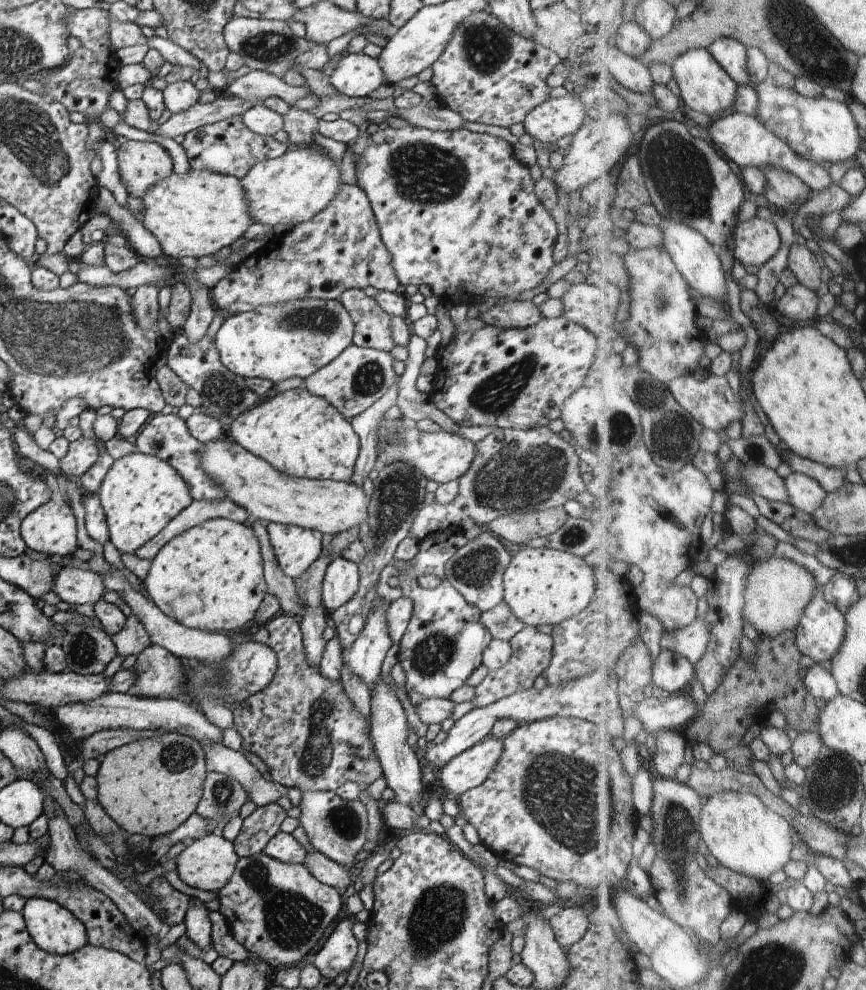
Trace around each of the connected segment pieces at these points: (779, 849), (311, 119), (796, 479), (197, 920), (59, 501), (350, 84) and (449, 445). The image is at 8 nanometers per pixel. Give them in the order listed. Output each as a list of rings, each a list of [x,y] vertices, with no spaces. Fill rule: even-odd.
[[[721,792],[709,799],[701,816],[701,833],[710,852],[732,870],[767,880],[792,862],[795,826],[757,794]]]
[[[289,105],[288,112],[284,114],[284,127],[288,133],[289,141],[292,146],[308,145],[312,146],[314,142],[314,133],[317,130],[319,118],[305,110],[299,110]]]
[[[804,472],[792,473],[787,478],[787,484],[792,494],[792,503],[810,513],[822,508],[830,494],[817,478],[812,478]]]
[[[191,898],[188,910],[186,910],[184,924],[187,936],[202,950],[208,951],[211,947],[211,922],[208,916],[209,910],[205,904],[197,898]]]
[[[45,469],[44,478],[46,478],[48,488],[52,489],[52,496],[46,504],[42,504],[40,508],[36,508],[34,512],[24,518],[21,522],[21,535],[27,548],[31,548],[31,550],[44,552],[50,558],[55,555],[66,556],[66,554],[72,554],[77,548],[77,520],[71,506],[64,500],[64,496],[59,490],[60,484],[58,484],[57,476],[46,472]]]
[[[363,52],[343,53],[330,76],[330,83],[338,92],[357,98],[369,96],[386,82],[378,59]]]
[[[409,423],[402,429],[402,437],[399,440],[382,443],[378,446],[378,458],[384,466],[388,466],[393,462],[404,462],[414,466],[416,470],[422,472],[422,476],[444,484],[450,481],[457,481],[470,468],[474,456],[477,452],[477,443],[460,437],[460,435],[449,432],[425,432],[418,430],[414,423]]]

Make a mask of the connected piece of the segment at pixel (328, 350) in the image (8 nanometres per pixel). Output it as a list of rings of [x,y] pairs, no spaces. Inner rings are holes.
[[[298,299],[258,305],[251,311],[227,317],[215,342],[228,370],[245,379],[258,377],[277,384],[293,377],[305,381],[348,348],[352,338],[352,318],[339,300]]]

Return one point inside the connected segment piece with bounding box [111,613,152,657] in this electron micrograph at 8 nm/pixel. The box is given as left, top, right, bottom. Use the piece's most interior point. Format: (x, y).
(133, 638)

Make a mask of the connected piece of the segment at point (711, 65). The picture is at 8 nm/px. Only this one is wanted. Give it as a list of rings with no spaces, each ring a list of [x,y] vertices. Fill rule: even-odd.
[[[692,48],[682,54],[674,64],[676,79],[682,90],[683,100],[692,108],[710,116],[722,114],[730,108],[736,109],[740,96],[740,83],[724,68],[708,48]]]

